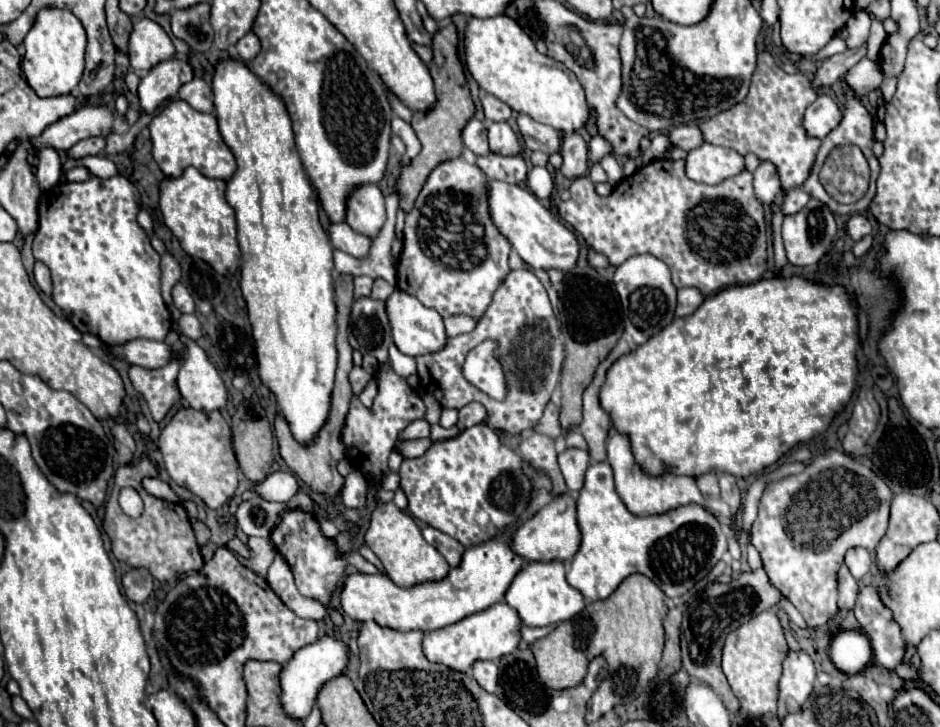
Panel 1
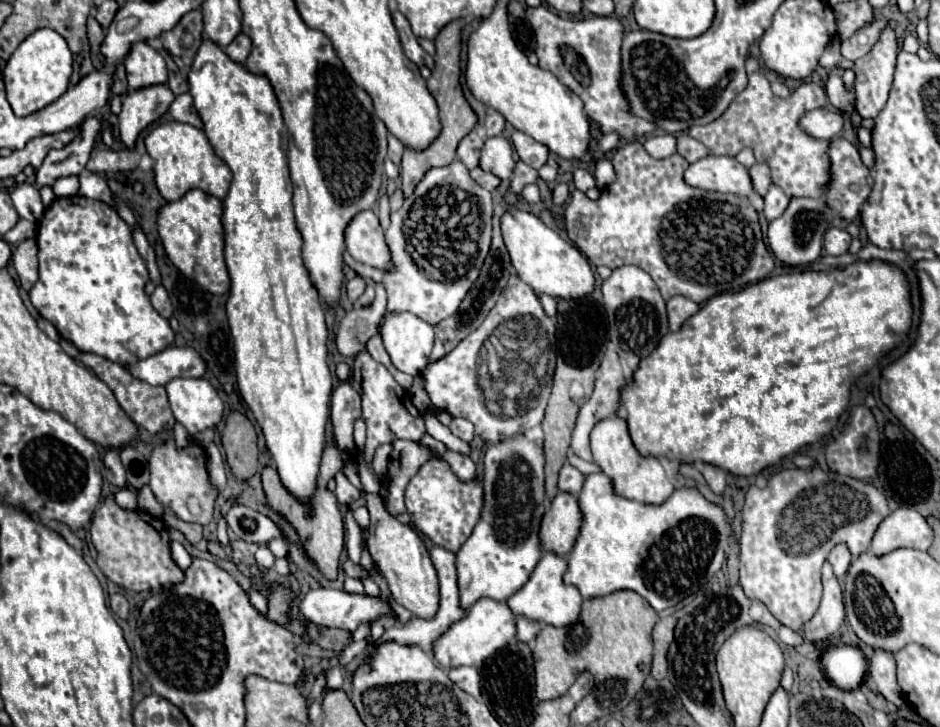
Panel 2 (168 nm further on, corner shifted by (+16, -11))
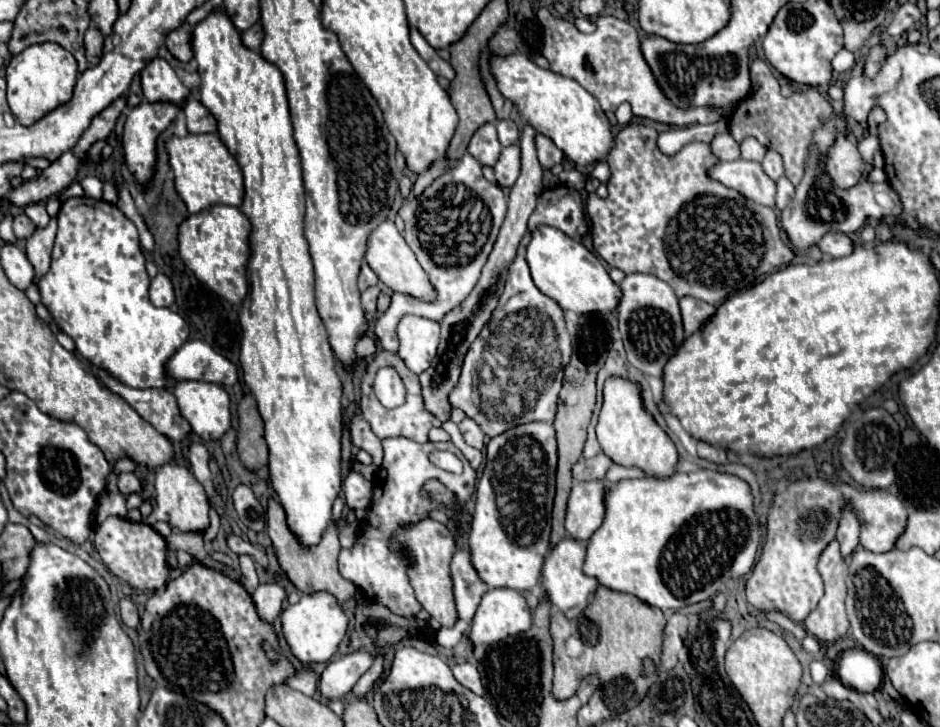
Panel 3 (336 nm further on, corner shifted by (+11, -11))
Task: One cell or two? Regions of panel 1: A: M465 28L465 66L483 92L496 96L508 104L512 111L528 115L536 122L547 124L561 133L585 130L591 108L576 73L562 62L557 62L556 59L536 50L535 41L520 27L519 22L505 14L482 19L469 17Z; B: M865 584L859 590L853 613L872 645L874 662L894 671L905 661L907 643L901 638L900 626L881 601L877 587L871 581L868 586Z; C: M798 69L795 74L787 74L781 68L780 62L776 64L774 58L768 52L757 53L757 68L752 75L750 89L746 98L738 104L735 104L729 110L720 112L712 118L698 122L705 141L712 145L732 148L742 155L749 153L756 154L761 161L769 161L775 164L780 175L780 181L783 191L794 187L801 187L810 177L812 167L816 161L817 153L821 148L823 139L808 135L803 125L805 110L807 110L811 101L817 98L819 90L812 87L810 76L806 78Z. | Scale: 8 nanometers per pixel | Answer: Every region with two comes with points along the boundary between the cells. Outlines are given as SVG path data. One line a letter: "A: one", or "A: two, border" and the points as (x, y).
A: one
B: one
C: one

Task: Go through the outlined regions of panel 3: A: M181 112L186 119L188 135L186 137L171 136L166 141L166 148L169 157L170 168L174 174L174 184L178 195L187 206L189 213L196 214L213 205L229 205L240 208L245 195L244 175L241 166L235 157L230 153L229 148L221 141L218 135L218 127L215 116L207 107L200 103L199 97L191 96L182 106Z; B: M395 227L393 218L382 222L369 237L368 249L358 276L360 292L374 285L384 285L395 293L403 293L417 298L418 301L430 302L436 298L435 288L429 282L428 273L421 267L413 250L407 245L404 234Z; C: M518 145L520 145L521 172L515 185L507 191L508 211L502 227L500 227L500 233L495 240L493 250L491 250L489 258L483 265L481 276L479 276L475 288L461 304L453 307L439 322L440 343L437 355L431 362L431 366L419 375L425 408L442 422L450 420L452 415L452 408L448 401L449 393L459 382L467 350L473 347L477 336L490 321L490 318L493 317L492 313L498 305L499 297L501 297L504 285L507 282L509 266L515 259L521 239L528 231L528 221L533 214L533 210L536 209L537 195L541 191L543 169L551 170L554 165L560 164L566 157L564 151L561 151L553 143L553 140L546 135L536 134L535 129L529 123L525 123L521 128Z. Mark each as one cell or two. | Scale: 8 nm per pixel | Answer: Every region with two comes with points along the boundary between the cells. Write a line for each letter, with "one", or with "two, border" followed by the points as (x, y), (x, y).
A: two, border (217, 133), (203, 133), (189, 134)
B: two, border (365, 260), (373, 272), (380, 284)
C: two, border (536, 134), (534, 142), (537, 159), (544, 168)

